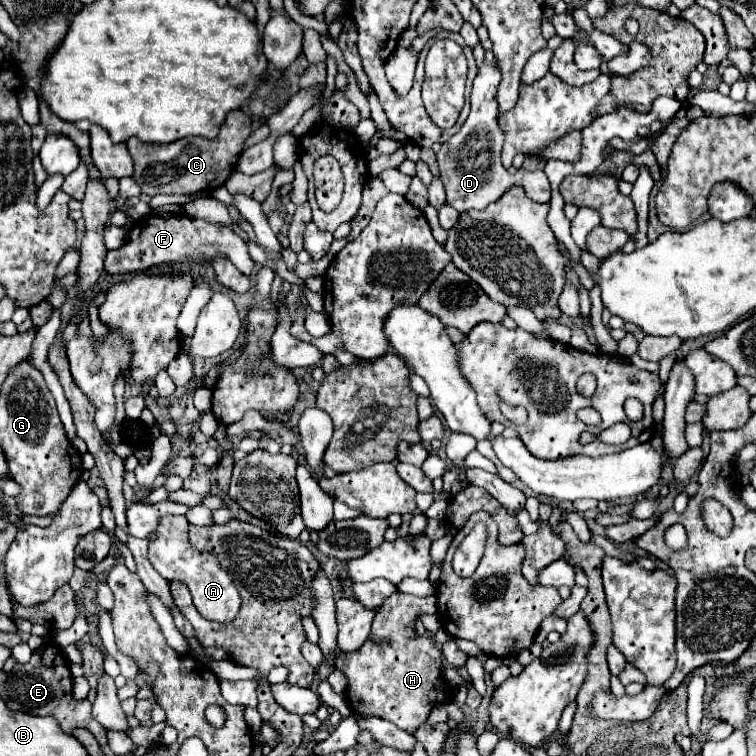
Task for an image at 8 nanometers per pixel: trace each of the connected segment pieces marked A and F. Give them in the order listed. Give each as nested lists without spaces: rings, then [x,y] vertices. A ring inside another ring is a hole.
[[[165,515],[161,517],[157,525],[157,539],[149,543],[149,561],[157,569],[157,573],[167,581],[183,581],[191,595],[197,611],[201,617],[209,621],[229,623],[237,615],[237,609],[241,607],[241,597],[237,593],[235,581],[229,577],[227,571],[223,571],[217,565],[217,559],[207,553],[195,551],[187,541],[187,519],[183,515]]]
[[[183,213],[171,215],[169,219],[161,219],[157,215],[149,215],[149,219],[137,223],[129,231],[129,241],[121,245],[121,249],[115,249],[107,253],[105,257],[105,271],[107,273],[125,273],[135,269],[149,269],[153,265],[161,263],[181,263],[187,261],[187,255],[191,261],[197,261],[201,257],[213,257],[215,253],[225,253],[233,265],[243,273],[251,275],[251,257],[245,249],[245,243],[239,235],[235,235],[229,227],[219,223],[207,223],[205,219],[193,219]],[[133,249],[133,251],[129,251]]]

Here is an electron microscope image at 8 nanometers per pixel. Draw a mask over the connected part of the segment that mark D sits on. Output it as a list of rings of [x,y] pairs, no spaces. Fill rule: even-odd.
[[[483,61],[483,65],[479,65],[477,77],[475,77],[473,89],[471,89],[471,113],[469,113],[465,125],[459,129],[459,133],[453,135],[453,139],[449,139],[447,143],[443,143],[443,147],[441,147],[443,153],[437,153],[439,177],[447,191],[447,203],[451,207],[455,207],[457,211],[485,209],[489,203],[497,201],[497,197],[501,197],[501,193],[505,189],[509,189],[509,185],[515,185],[515,183],[523,185],[525,193],[533,201],[539,201],[539,203],[551,201],[551,187],[549,187],[549,181],[543,171],[541,173],[531,171],[531,173],[527,173],[527,181],[519,181],[519,175],[509,175],[507,169],[501,165],[503,133],[497,125],[497,99],[495,99],[499,79],[501,79],[501,73],[499,73],[497,63],[489,65],[487,61]],[[487,155],[491,157],[491,163],[485,169],[487,163],[483,163],[483,161]],[[539,189],[541,189],[541,197],[539,197]]]

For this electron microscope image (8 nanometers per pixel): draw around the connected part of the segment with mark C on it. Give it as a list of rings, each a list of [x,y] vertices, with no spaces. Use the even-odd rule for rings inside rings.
[[[241,109],[229,111],[227,119],[219,127],[219,135],[215,139],[205,137],[183,137],[173,143],[141,143],[137,139],[129,139],[127,147],[135,163],[133,179],[147,195],[189,195],[197,191],[211,191],[221,187],[227,177],[233,173],[237,165],[237,157],[243,151],[245,139],[251,135],[251,115],[245,115]]]

